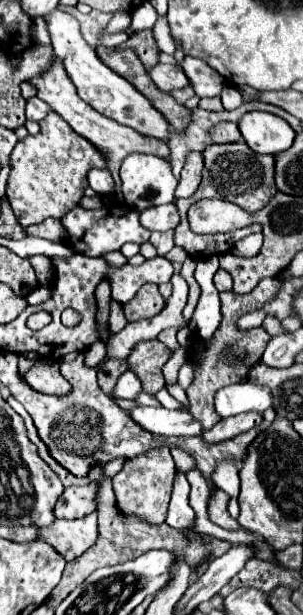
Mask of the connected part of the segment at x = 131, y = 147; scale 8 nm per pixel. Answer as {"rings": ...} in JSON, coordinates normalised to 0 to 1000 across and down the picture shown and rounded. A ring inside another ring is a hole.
{"rings":[[[182,96],[168,102],[168,109],[155,112],[155,119],[142,119],[135,125],[109,125],[102,135],[122,141],[122,158],[142,161],[182,184],[195,184],[261,220],[274,220],[281,226],[294,226],[314,239],[333,239],[333,246],[347,249],[353,255],[353,275],[366,278],[373,291],[380,291],[380,317],[399,320],[399,311],[393,311],[393,268],[399,262],[426,252],[426,249],[505,249],[505,252],[525,252],[538,259],[551,259],[551,236],[525,226],[505,226],[505,223],[479,223],[479,220],[459,220],[452,213],[439,213],[432,207],[406,207],[393,203],[386,197],[373,193],[347,193],[333,184],[320,184],[300,171],[287,171],[248,148],[248,138],[221,128],[221,119],[208,115],[208,106]]]}

